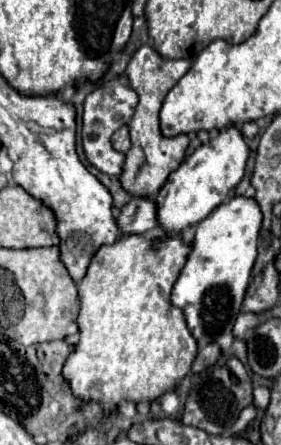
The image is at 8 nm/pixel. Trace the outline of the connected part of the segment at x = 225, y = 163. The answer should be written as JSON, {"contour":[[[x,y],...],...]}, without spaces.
{"contour":[[[236,124],[218,130],[216,138],[210,138],[208,144],[198,146],[180,164],[180,168],[168,176],[168,182],[156,196],[160,226],[168,234],[180,234],[184,228],[204,220],[220,202],[226,200],[228,192],[242,180],[248,154],[248,144]]]}

